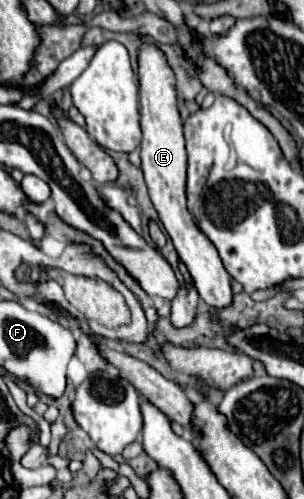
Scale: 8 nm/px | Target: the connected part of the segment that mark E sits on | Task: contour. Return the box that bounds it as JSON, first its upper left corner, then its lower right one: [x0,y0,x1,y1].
[140,46,232,308]

